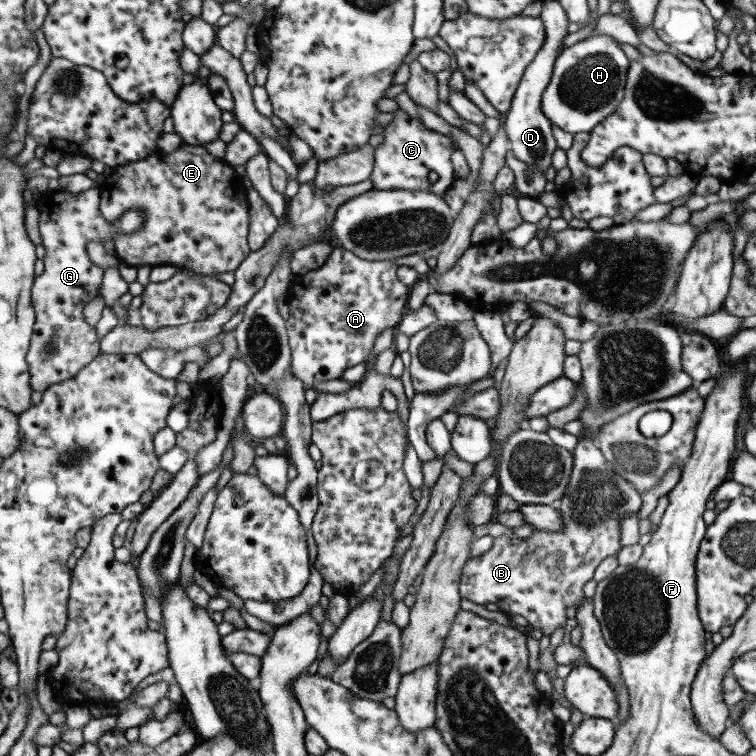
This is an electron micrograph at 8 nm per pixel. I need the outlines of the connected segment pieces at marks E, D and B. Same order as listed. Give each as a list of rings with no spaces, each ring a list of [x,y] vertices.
[[[184,144],[172,153],[159,150],[146,159],[112,167],[98,188],[99,209],[109,223],[115,223],[130,209],[140,209],[145,216],[145,224],[136,232],[114,235],[115,256],[120,264],[136,268],[170,265],[213,278],[222,272],[234,272],[251,252],[248,244],[249,203],[243,180],[232,166],[212,156],[203,146]]]
[[[544,1],[539,15],[545,26],[545,41],[542,48],[536,53],[535,59],[526,67],[515,95],[511,100],[510,111],[502,116],[502,124],[506,137],[510,141],[510,150],[514,156],[528,166],[538,166],[540,172],[546,172],[552,165],[552,156],[557,149],[552,133],[552,124],[545,118],[540,110],[541,98],[544,89],[550,82],[554,65],[558,55],[563,51],[562,42],[568,36],[568,17],[564,7],[557,1]]]
[[[580,439],[572,454],[573,469],[570,482],[564,496],[554,504],[564,519],[563,530],[560,532],[539,530],[532,533],[528,539],[496,537],[488,552],[472,557],[466,562],[458,587],[463,600],[482,606],[494,603],[500,611],[510,616],[524,617],[531,632],[540,629],[544,636],[551,636],[566,624],[568,607],[578,610],[578,606],[584,602],[586,598],[583,592],[584,584],[593,578],[596,567],[606,557],[614,556],[621,550],[620,519],[624,515],[638,512],[643,503],[642,495],[613,469],[612,463],[606,460],[602,451],[594,446],[591,440]]]

